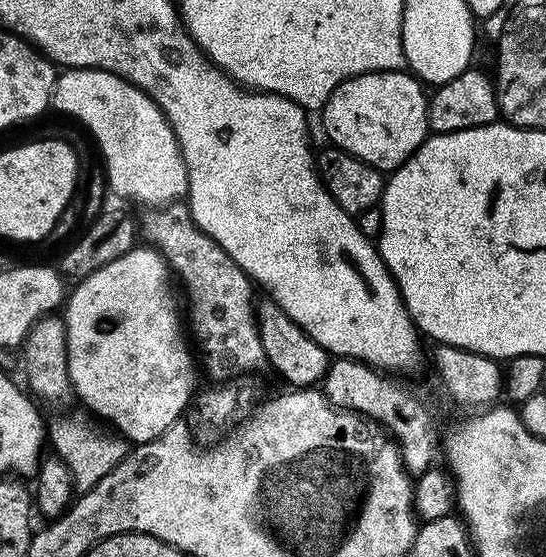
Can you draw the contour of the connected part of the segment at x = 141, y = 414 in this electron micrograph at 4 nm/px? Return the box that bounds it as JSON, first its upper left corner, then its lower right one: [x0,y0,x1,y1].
[63,245,198,445]

